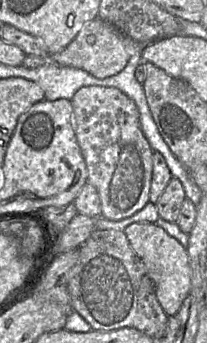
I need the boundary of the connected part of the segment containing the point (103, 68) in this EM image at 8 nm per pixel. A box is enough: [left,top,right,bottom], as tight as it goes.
[48,18,137,79]

